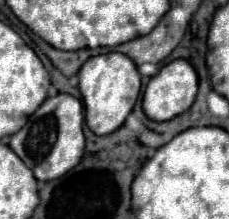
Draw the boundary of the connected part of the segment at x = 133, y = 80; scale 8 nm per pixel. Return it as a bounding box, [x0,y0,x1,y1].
[78,53,140,135]

